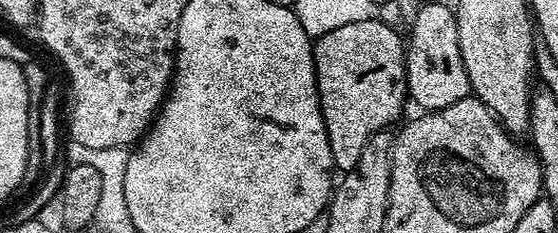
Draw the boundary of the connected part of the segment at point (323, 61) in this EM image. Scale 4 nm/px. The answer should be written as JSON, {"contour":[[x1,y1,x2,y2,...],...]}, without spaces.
{"contour":[[375,17,368,21,352,21,348,25,340,25,340,29,332,29,332,33,324,33,313,40,314,45,314,72,318,82,318,96,320,97,320,109,324,117,324,125,328,133,328,145,332,145,332,161,339,172,351,171,360,161,360,153,364,153,364,145,377,131,385,131,402,115,402,106,408,103,408,92,406,89,406,43,398,36,399,32,395,28,388,26,381,19]]}

